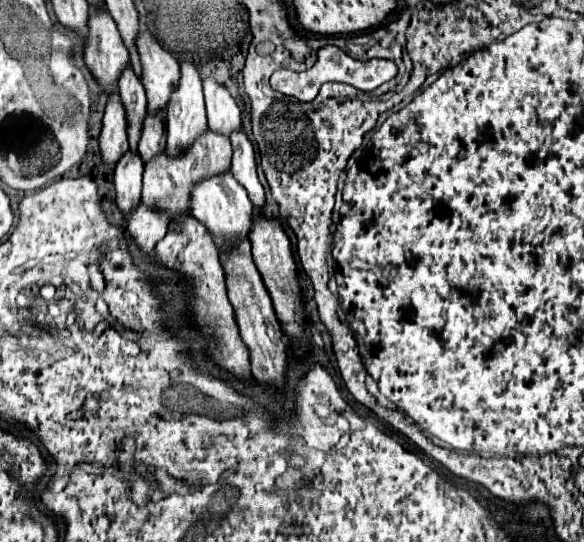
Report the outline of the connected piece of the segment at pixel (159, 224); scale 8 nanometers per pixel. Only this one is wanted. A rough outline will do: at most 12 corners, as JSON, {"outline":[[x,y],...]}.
{"outline":[[139,201],[127,231],[145,253],[167,233],[167,211]]}

